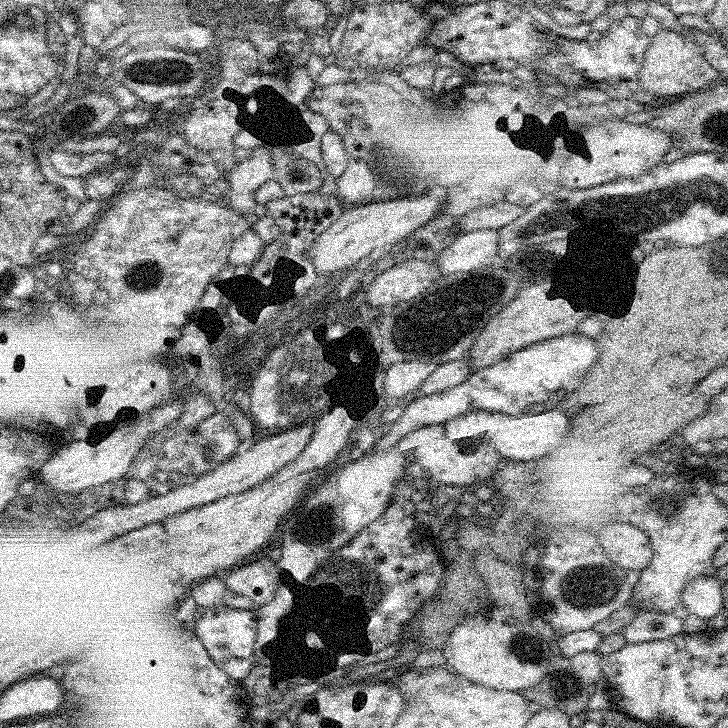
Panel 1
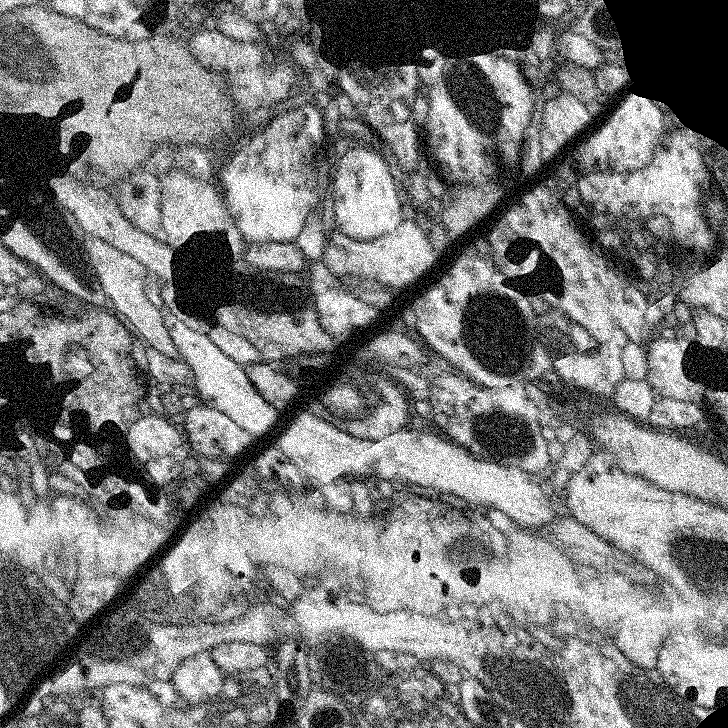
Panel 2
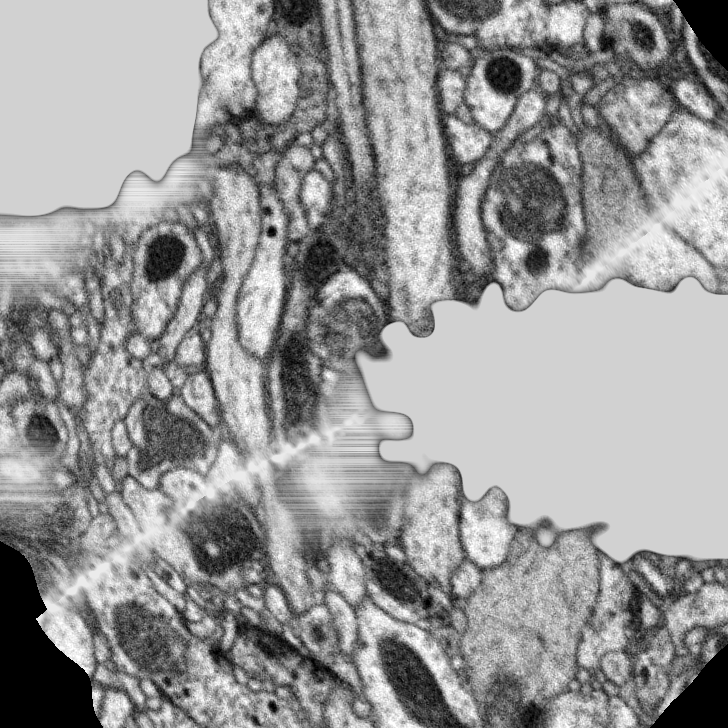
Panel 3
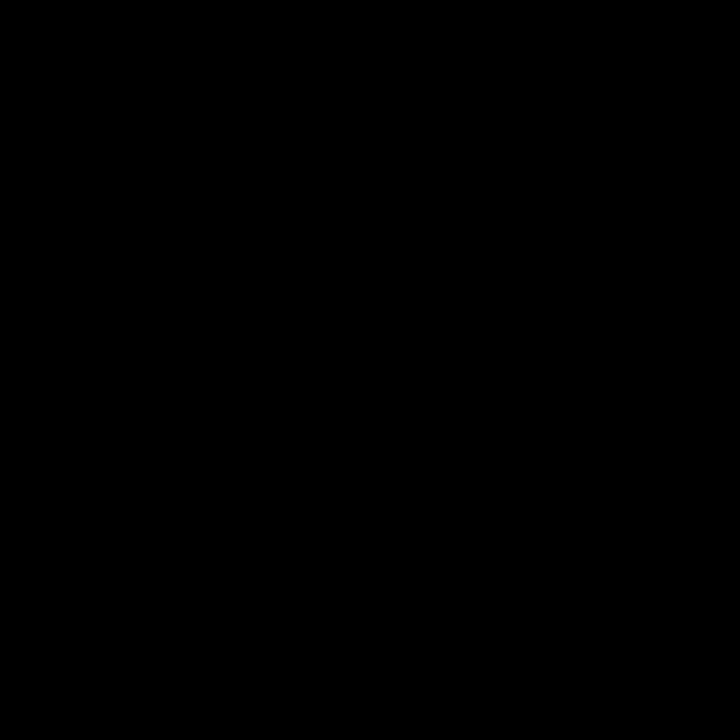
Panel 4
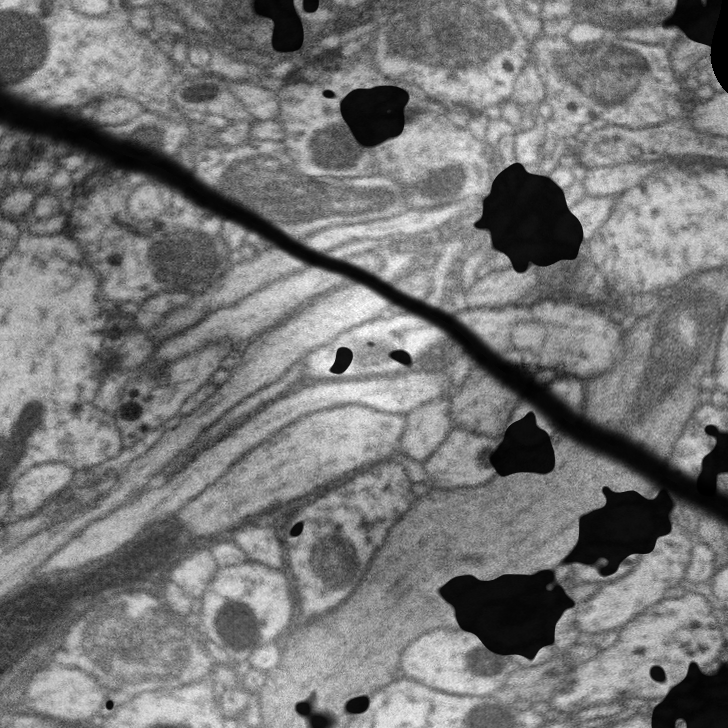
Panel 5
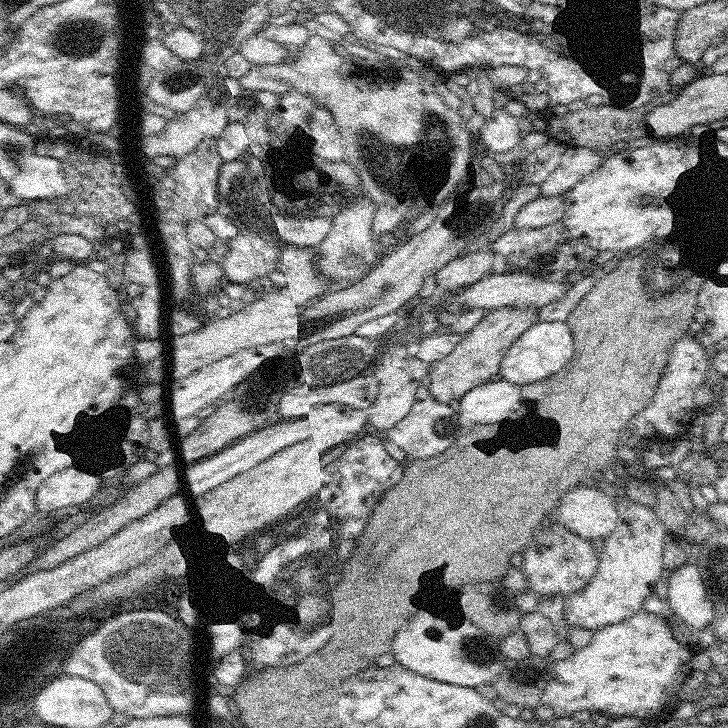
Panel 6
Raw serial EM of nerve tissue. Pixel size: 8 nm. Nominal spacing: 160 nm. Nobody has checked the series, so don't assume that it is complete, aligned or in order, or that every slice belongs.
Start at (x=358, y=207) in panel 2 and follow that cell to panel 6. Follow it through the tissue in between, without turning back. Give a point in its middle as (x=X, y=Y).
(x=489, y=403)

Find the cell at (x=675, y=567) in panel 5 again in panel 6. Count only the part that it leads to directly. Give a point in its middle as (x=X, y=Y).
(x=634, y=559)

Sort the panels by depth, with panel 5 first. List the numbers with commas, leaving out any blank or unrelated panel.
5, 6, 3, 1, 2

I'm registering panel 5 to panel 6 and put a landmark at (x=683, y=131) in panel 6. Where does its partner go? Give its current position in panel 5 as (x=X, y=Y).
(x=689, y=155)

